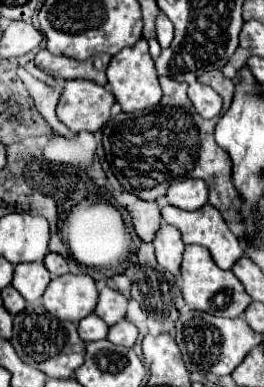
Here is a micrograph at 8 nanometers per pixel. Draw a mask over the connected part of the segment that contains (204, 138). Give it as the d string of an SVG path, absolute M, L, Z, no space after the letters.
M159 76L159 84L163 88L163 98L157 106L135 114L121 112L103 128L103 148L113 174L127 192L143 200L157 200L165 196L173 182L201 178L209 186L209 204L223 214L225 222L241 222L241 198L231 186L229 154L225 154L225 150L217 146L213 138L215 124L227 112L231 100L223 104L219 116L205 120L197 114L191 100L187 98L187 82Z

